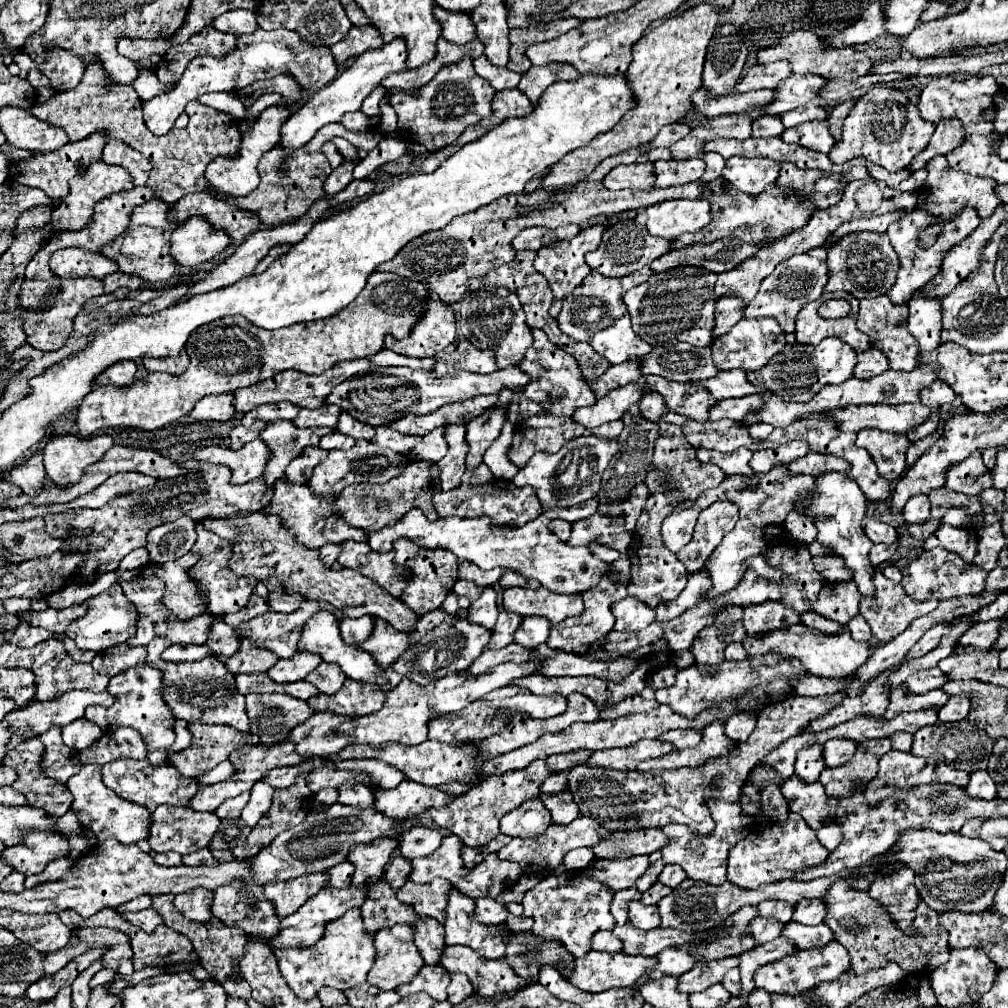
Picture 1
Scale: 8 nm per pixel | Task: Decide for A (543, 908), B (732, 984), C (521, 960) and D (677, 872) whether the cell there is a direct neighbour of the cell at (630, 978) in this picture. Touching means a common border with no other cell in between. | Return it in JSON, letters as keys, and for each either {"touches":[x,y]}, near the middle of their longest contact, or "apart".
{"A":{"touches":[583,955]},"B":"apart","C":{"touches":[573,969]},"D":"apart"}

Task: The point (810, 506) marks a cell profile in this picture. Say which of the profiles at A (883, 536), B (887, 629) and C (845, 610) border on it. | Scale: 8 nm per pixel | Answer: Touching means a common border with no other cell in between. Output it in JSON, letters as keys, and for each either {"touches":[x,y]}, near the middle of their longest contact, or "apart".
{"A":{"touches":[866,534]},"B":{"touches":[873,585]},"C":{"touches":[857,587]}}

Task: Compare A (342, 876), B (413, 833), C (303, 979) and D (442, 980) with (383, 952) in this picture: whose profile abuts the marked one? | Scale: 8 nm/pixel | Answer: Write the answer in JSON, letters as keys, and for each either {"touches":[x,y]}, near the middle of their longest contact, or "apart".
{"A":"apart","B":"apart","C":{"touches":[374,957]},"D":{"touches":[411,979]}}

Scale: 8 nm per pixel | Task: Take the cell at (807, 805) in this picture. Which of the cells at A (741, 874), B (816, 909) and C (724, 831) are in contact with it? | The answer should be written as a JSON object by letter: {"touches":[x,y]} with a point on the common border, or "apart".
{"A":{"touches":[804,820]},"B":"apart","C":"apart"}

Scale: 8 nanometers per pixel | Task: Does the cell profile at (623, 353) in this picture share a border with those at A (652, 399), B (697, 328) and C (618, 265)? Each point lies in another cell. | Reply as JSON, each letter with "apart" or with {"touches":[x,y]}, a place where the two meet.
{"A":"apart","B":{"touches":[636,332]},"C":"apart"}

